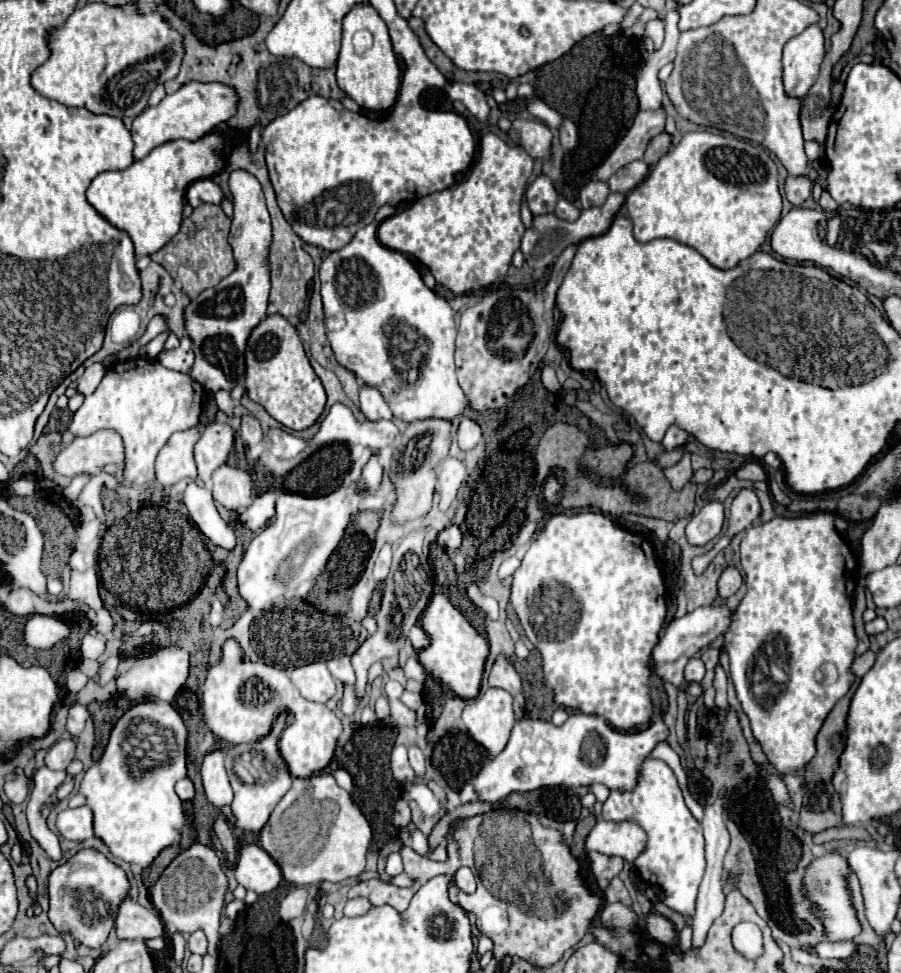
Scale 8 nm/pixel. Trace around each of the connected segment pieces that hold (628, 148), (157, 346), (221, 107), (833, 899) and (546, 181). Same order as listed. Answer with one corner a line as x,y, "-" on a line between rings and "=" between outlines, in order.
664,110
638,112
630,130
624,134
624,138
618,142
618,146
610,152
610,156
604,160
604,164
600,164
600,168
596,172
598,180
606,182
622,166
626,166
634,160
640,160
644,154
646,142
664,130
664,118
666,118
=
168,332
158,334
154,340
150,340
146,346
142,346
142,348
140,348
138,356
140,356
140,358
156,358
156,356
162,352
162,348
164,348
166,336
168,336
=
192,80
184,84
174,94
166,94
158,106
146,108
132,122
132,140
134,140
134,160
144,158
152,148
170,142
170,140
198,140
208,130
216,128
222,122
228,122
238,110
238,94
232,86
224,82
198,82
=
826,854
814,860
806,870
806,894
816,902
818,912
822,914
822,922
826,924
826,932
832,942
852,940
860,932
860,924
856,920
856,912
850,902
850,894
846,890
846,872
848,862
840,854
=
538,174
534,182
528,184
526,190
526,202
532,210
532,214
544,214
544,212
554,212
558,200
558,192
552,184
552,180
546,174

